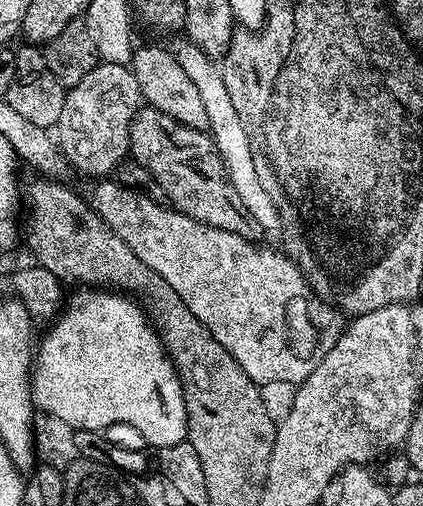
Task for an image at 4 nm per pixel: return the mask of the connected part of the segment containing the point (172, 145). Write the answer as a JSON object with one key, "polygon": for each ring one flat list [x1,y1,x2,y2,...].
{"polygon":[[145,105,136,111,128,133,128,148,133,159,139,160,160,185,160,193,175,209,202,224,234,232,249,240,259,239,262,231,258,220,246,212,234,184,230,184,224,161,220,158,211,133,195,130,170,116]]}

